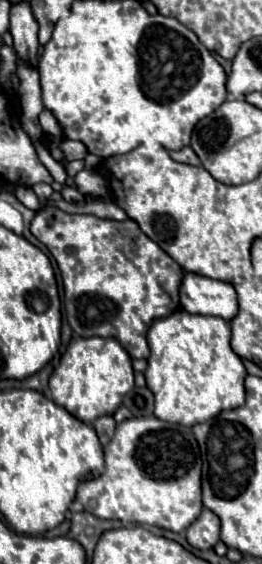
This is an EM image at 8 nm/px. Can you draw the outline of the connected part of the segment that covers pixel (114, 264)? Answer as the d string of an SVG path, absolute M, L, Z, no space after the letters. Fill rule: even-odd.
M45 205L37 211L31 221L31 233L47 245L51 255L55 257L65 289L65 313L71 329L81 337L91 335L111 335L127 347L127 353L137 359L149 357L147 345L147 327L171 311L177 311L179 305L179 283L183 277L183 269L175 263L157 243L153 243L139 229L135 221L109 221L99 219L95 215L71 215L61 211L55 205Z

